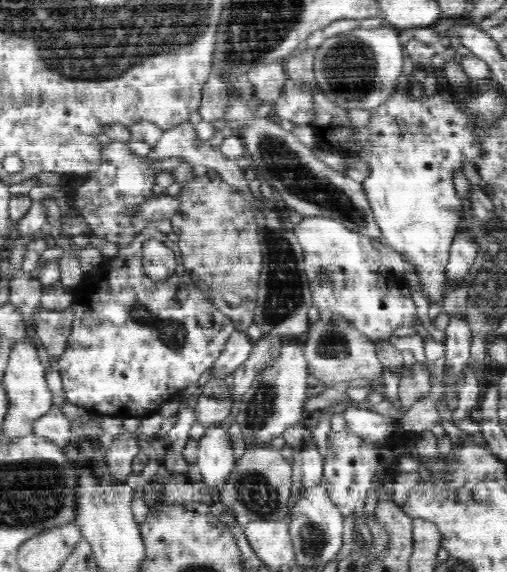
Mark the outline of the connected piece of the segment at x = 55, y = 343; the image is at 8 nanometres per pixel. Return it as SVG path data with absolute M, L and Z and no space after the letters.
M75 299L73 305L62 311L42 309L37 315L33 335L41 351L48 353L56 361L66 349L67 339L75 319L74 309L77 301L78 299Z

